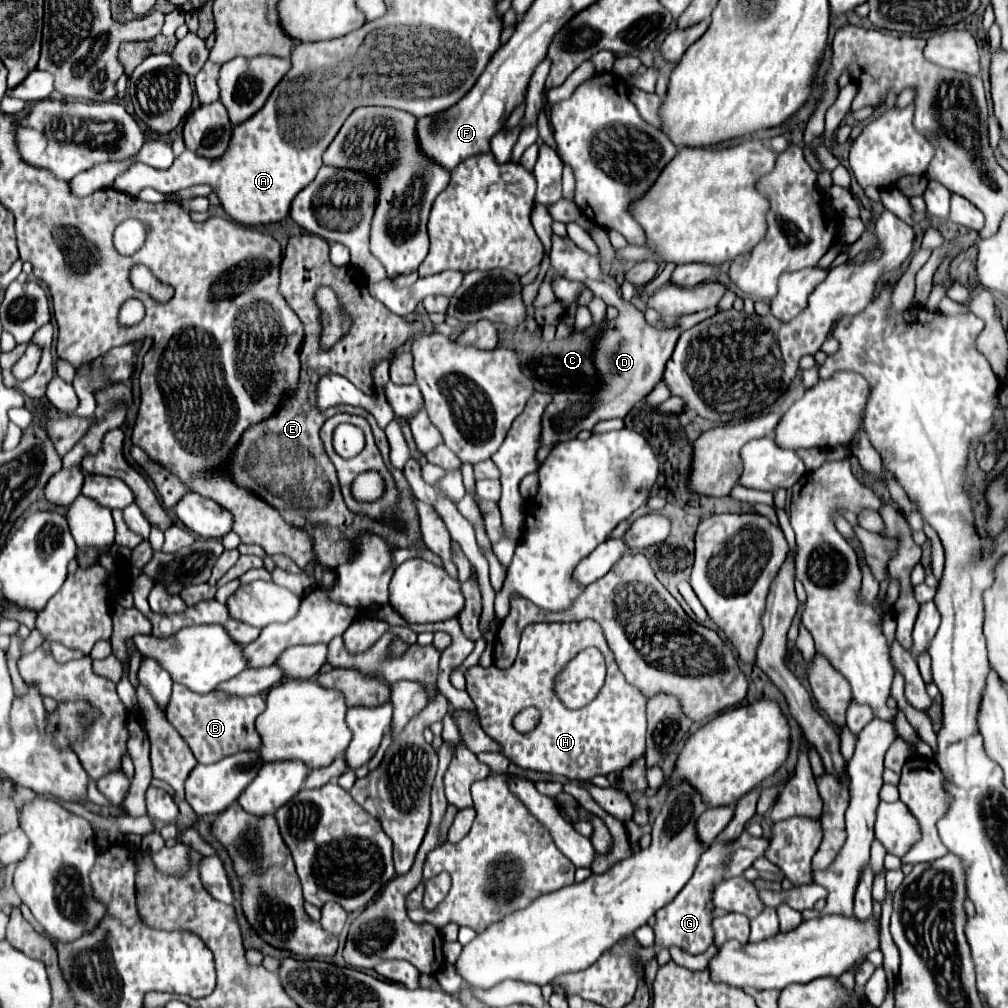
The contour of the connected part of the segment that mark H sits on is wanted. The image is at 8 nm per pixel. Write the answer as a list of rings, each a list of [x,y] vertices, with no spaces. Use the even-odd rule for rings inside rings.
[[[583,620],[575,626],[579,630],[563,628],[565,634],[571,634],[569,642],[573,650],[581,652],[595,646],[607,662],[605,688],[601,688],[597,698],[583,708],[569,710],[563,702],[553,702],[551,678],[545,678],[545,624],[529,624],[523,630],[519,654],[525,654],[525,658],[521,658],[519,664],[515,660],[507,670],[497,670],[495,666],[473,666],[465,672],[465,678],[467,692],[479,712],[481,728],[501,746],[503,756],[523,770],[559,774],[569,780],[589,780],[597,774],[607,776],[609,772],[627,768],[635,758],[643,756],[645,700],[641,700],[641,694],[635,688],[625,684],[625,678],[613,660],[613,652],[605,642],[603,628],[595,620]],[[531,706],[541,714],[539,724],[531,732],[521,734],[513,728],[513,718]]]

